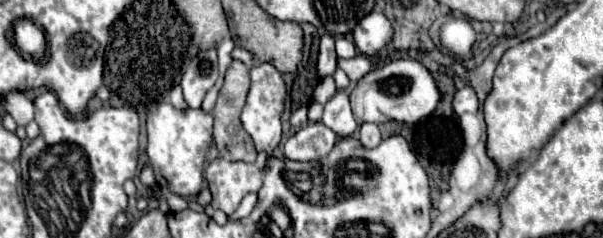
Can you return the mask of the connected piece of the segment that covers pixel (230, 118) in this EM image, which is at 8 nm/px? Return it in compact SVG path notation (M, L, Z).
M233 61L225 73L225 83L223 83L223 89L219 93L219 99L215 103L215 129L213 129L213 139L215 139L215 145L221 153L221 157L229 159L229 161L245 161L245 163L255 163L255 157L257 157L257 151L253 147L253 141L251 137L247 135L247 131L243 129L241 125L241 109L245 105L245 97L247 97L247 91L249 91L249 69L241 63L241 61Z

